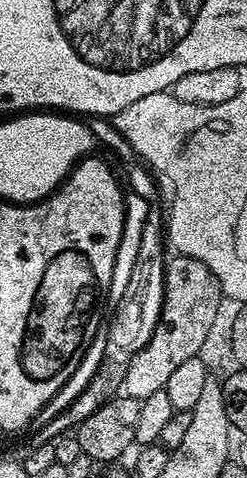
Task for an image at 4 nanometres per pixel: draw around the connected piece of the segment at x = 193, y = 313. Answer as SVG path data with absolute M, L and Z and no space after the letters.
M178 254L166 261L163 270L163 305L156 329L149 342L129 362L129 371L125 373L122 395L141 401L149 394L157 394L166 389L169 378L189 358L200 355L215 328L215 319L219 316L219 280L197 258Z

